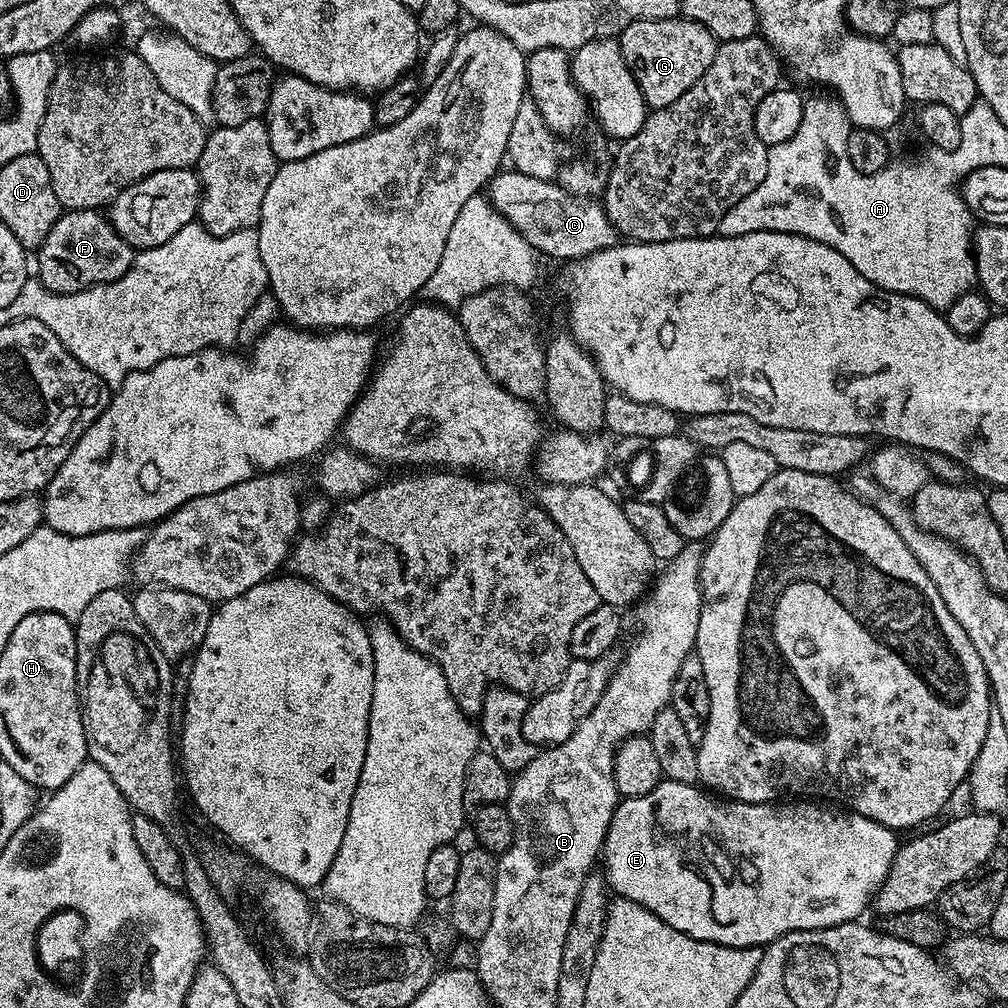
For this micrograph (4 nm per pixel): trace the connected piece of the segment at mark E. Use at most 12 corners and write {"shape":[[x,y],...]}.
{"shape":[[661,779],[619,801],[617,897],[760,948],[851,924],[893,833]]}

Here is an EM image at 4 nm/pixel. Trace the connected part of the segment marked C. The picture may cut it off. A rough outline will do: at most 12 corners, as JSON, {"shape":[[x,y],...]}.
{"shape":[[501,170],[494,210],[559,262],[613,248],[603,203]]}

